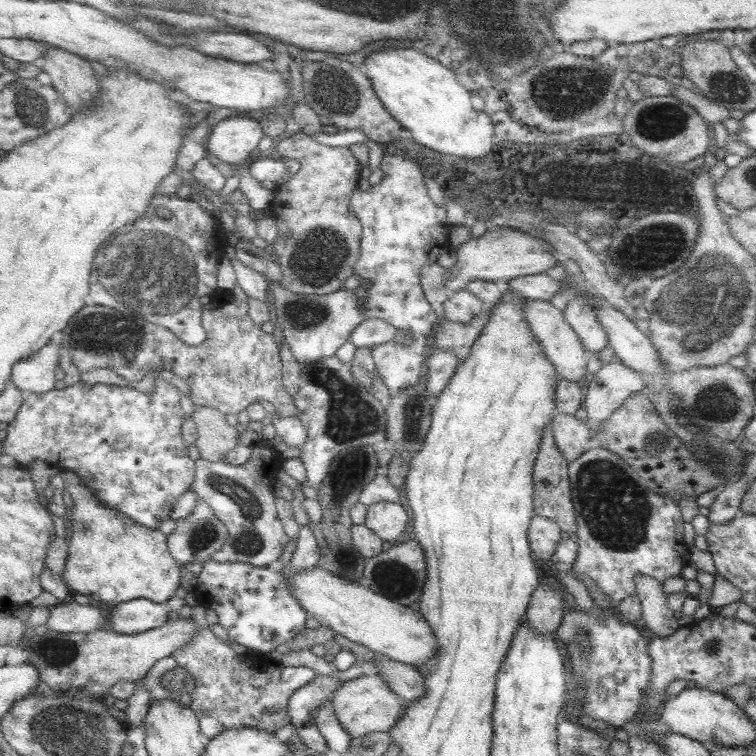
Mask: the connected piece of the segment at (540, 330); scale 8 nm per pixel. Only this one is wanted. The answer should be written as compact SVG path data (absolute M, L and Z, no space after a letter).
M531 300L531 302L525 304L523 312L529 320L529 328L533 330L533 336L537 338L537 342L541 342L541 348L545 350L545 354L549 356L549 360L557 368L557 376L561 380L585 384L589 380L589 374L585 370L587 360L589 360L589 352L585 350L585 342L581 342L581 338L577 336L577 330L573 330L569 320L565 318L565 312L555 308L547 300Z

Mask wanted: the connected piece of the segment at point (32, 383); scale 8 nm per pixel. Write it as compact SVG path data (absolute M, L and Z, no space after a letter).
M47 344L41 352L23 360L13 368L13 384L23 392L47 394L57 388L57 372L59 372L59 348L55 344Z

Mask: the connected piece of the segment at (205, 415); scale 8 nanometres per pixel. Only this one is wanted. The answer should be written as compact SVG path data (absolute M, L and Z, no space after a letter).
M197 408L191 418L195 420L199 430L199 440L195 446L201 458L213 464L225 462L227 452L233 452L233 448L239 446L237 426L231 426L225 420L225 414L213 408Z

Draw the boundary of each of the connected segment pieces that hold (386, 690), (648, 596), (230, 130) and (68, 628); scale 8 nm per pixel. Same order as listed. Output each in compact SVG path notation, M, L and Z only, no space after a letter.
M373 672L371 676L363 676L359 680L353 680L353 682L345 682L335 692L333 708L335 708L337 720L343 724L343 728L349 732L353 740L369 736L369 734L391 732L401 722L401 716L409 712L409 706L405 706L405 702L401 702L401 698L393 694L389 682L385 682L385 678L381 678L381 674L377 672Z
M645 574L637 576L637 592L635 596L641 600L641 620L643 626L655 636L655 638L667 638L671 636L679 624L669 610L667 594L663 594L661 584Z
M251 116L229 118L215 126L209 138L205 138L205 146L221 162L239 168L249 162L251 154L261 146L265 136L265 126Z
M63 602L55 604L51 608L51 618L47 624L47 630L61 632L61 634L89 634L89 632L101 632L107 628L109 616L103 616L103 610L97 606L85 606L75 602Z

